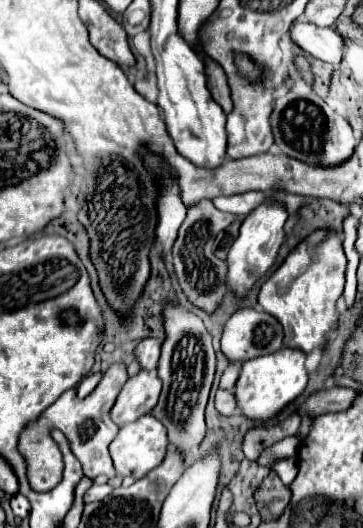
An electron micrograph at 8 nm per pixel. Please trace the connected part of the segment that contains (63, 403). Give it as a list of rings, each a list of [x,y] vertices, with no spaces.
[[[113,364],[101,378],[101,382],[97,384],[97,388],[83,400],[77,398],[75,390],[65,392],[65,396],[61,396],[61,400],[57,400],[57,404],[49,406],[45,416],[41,416],[41,420],[37,420],[33,424],[33,428],[27,428],[21,434],[21,444],[33,444],[33,434],[45,434],[43,430],[51,432],[51,430],[61,430],[67,440],[69,446],[75,454],[75,458],[81,462],[82,470],[87,478],[97,478],[99,474],[105,474],[107,478],[115,476],[115,468],[111,464],[111,456],[109,456],[109,442],[117,436],[117,426],[111,422],[109,418],[109,408],[113,406],[117,394],[121,392],[123,384],[127,382],[127,368],[123,364]]]

